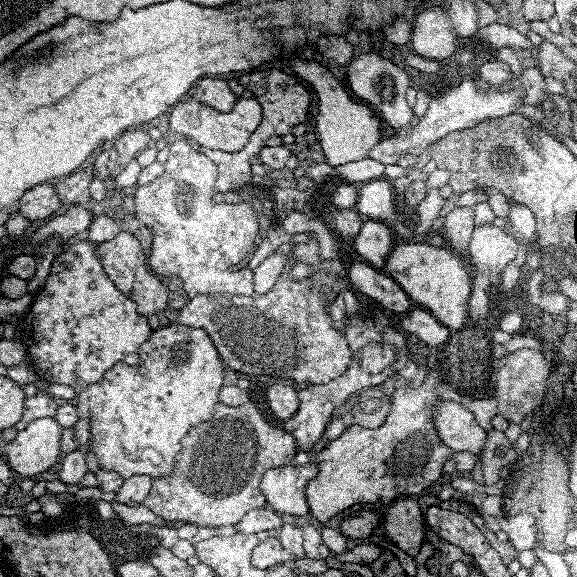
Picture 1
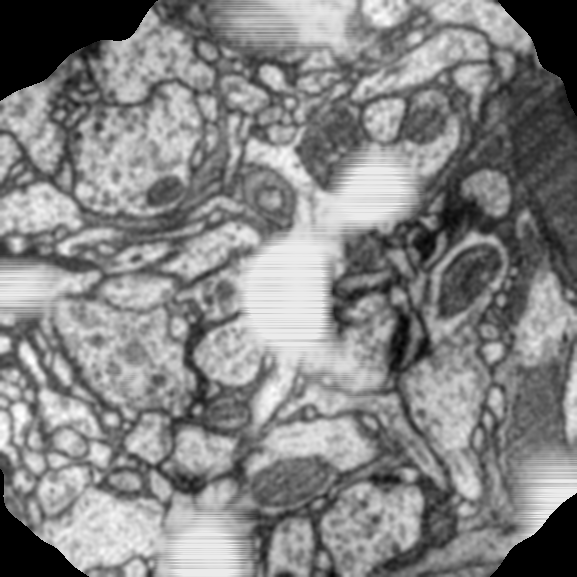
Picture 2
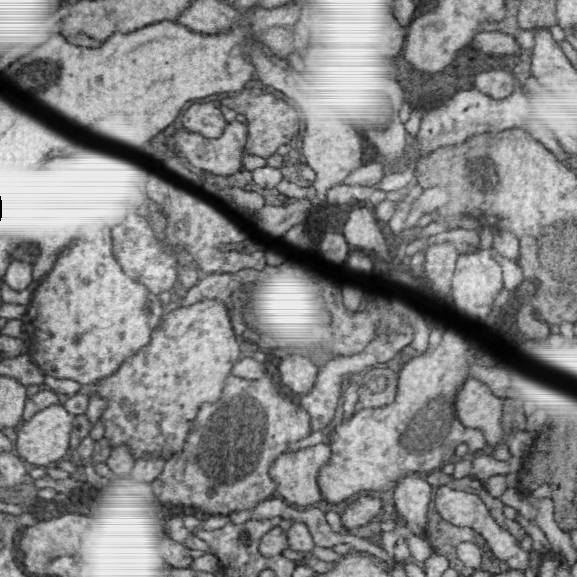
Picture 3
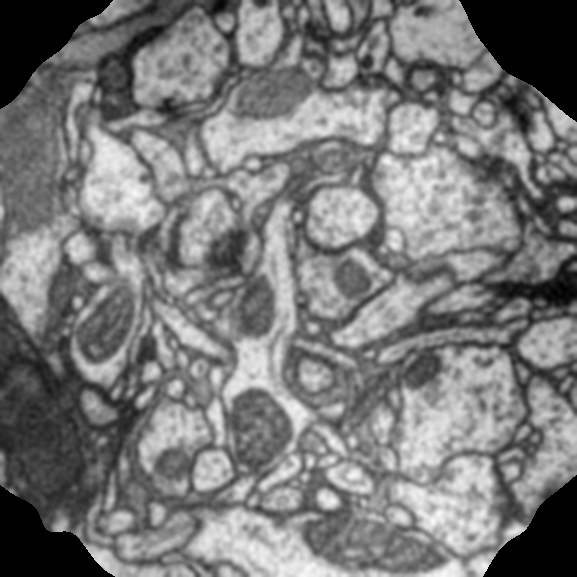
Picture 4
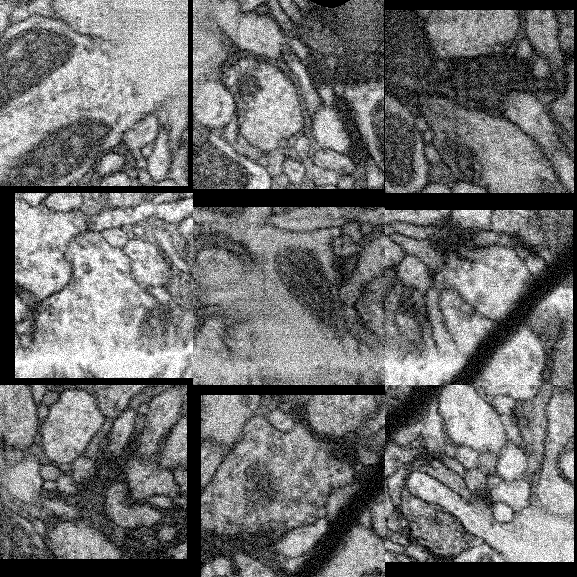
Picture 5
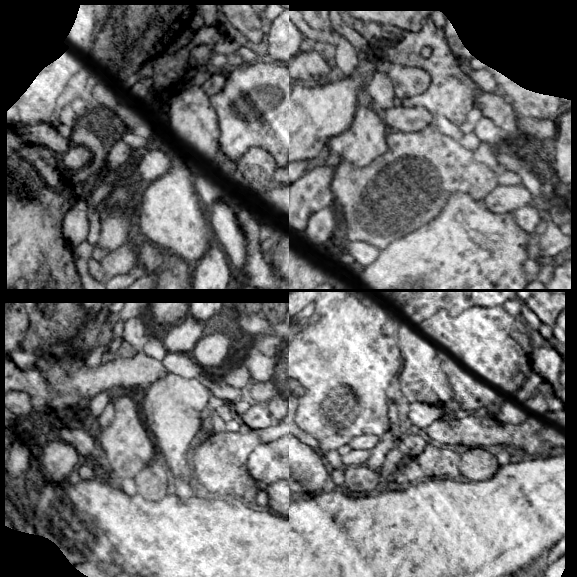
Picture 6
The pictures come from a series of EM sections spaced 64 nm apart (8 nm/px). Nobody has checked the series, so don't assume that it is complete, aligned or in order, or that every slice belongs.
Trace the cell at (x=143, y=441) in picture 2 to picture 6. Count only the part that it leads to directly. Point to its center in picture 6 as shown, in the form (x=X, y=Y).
(x=363, y=139)

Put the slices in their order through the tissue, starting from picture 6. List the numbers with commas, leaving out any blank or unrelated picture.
6, 1, 3, 5, 4, 2

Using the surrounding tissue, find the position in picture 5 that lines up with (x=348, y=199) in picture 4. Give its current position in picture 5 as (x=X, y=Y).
(x=346, y=419)

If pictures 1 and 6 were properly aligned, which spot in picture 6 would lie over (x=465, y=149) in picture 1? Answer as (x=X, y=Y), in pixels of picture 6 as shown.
(x=82, y=339)

